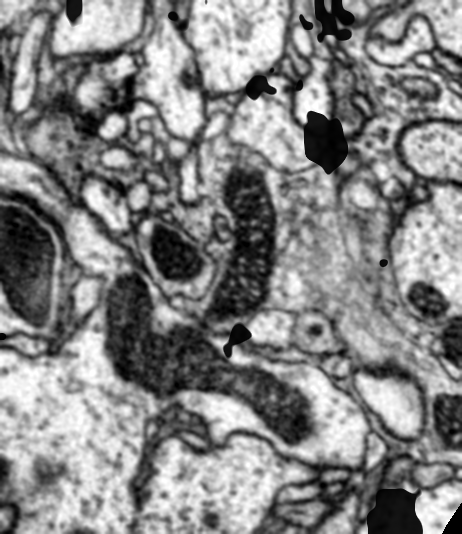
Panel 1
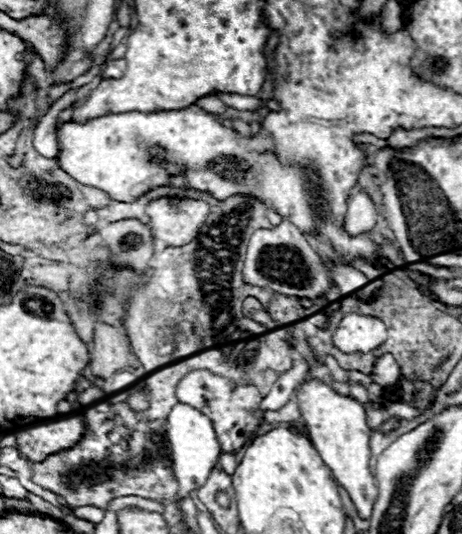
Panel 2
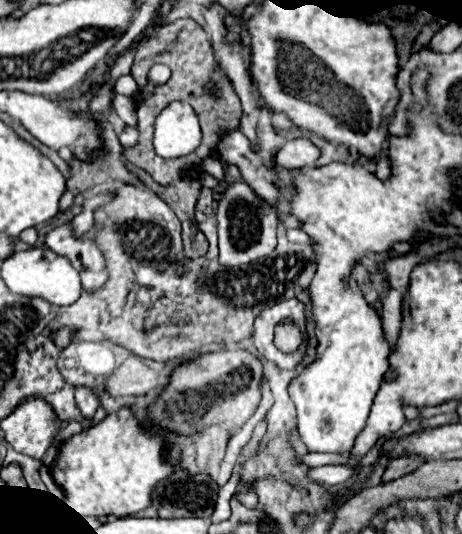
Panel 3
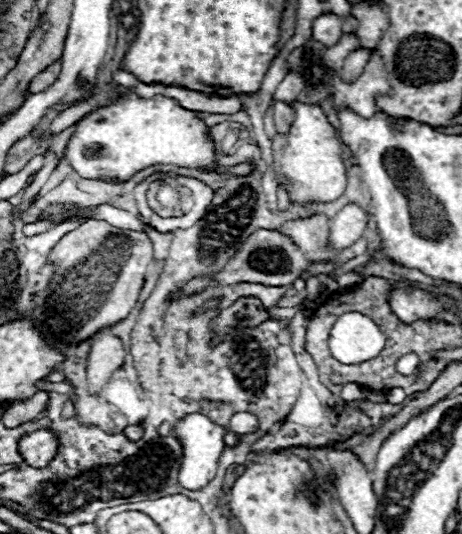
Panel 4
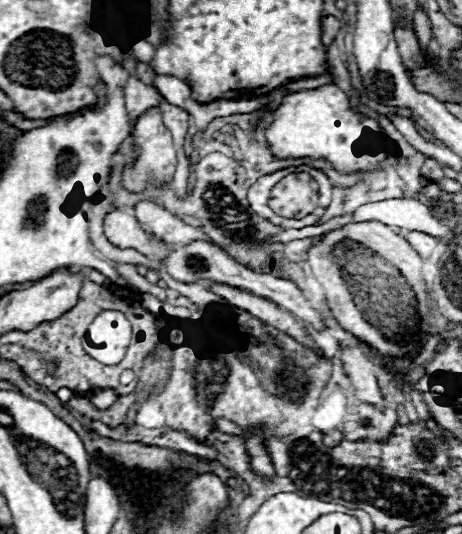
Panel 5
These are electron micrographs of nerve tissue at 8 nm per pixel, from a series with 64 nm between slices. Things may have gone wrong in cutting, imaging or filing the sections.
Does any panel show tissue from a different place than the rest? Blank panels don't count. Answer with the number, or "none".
none

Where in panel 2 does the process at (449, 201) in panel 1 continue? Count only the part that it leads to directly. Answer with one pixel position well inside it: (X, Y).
(25, 357)

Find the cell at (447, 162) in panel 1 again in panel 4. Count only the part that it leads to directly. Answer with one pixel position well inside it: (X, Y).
(39, 449)

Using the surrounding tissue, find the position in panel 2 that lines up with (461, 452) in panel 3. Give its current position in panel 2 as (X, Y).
(84, 17)

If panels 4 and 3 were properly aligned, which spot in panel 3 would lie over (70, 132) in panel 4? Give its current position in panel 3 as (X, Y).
(340, 446)

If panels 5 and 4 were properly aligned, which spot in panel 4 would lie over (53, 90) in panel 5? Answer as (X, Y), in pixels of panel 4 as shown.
(408, 90)

